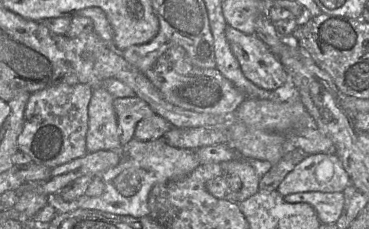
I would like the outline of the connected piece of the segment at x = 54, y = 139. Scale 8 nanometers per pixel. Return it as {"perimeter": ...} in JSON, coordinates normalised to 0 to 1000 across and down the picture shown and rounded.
{"perimeter":[[[222,362],[203,371],[163,367],[84,410],[65,489],[62,568],[46,603],[49,651],[70,668],[92,712],[138,738],[225,686],[236,668],[238,463],[249,393],[249,380]]]}

